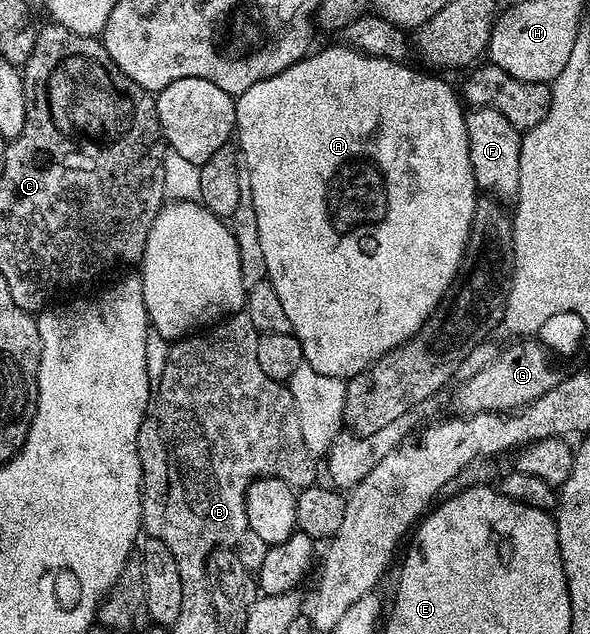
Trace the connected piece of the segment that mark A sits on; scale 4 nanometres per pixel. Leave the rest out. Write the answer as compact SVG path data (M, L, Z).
M347 47L324 49L321 51L320 57L309 55L304 58L301 64L289 67L286 73L274 75L271 81L254 83L254 87L250 87L236 97L235 136L238 138L238 152L242 158L242 165L246 170L246 189L252 195L254 215L258 215L258 239L262 239L262 251L266 258L266 271L268 272L266 279L274 287L274 291L278 291L278 299L282 299L282 307L286 311L286 316L290 318L291 333L298 339L298 343L302 343L304 364L314 367L314 371L318 371L318 375L330 375L341 379L353 377L361 373L363 369L370 368L374 362L386 356L391 349L396 349L404 342L409 341L428 322L428 318L436 312L440 300L448 292L456 277L460 261L464 258L464 248L468 245L466 235L472 230L472 216L474 215L474 196L472 197L472 193L474 194L474 171L470 167L470 147L464 140L465 114L463 112L456 113L457 90L448 89L448 85L444 81L424 81L422 74L408 73L408 67L407 64L393 63L381 57L368 57L364 53L357 53L355 49Z

